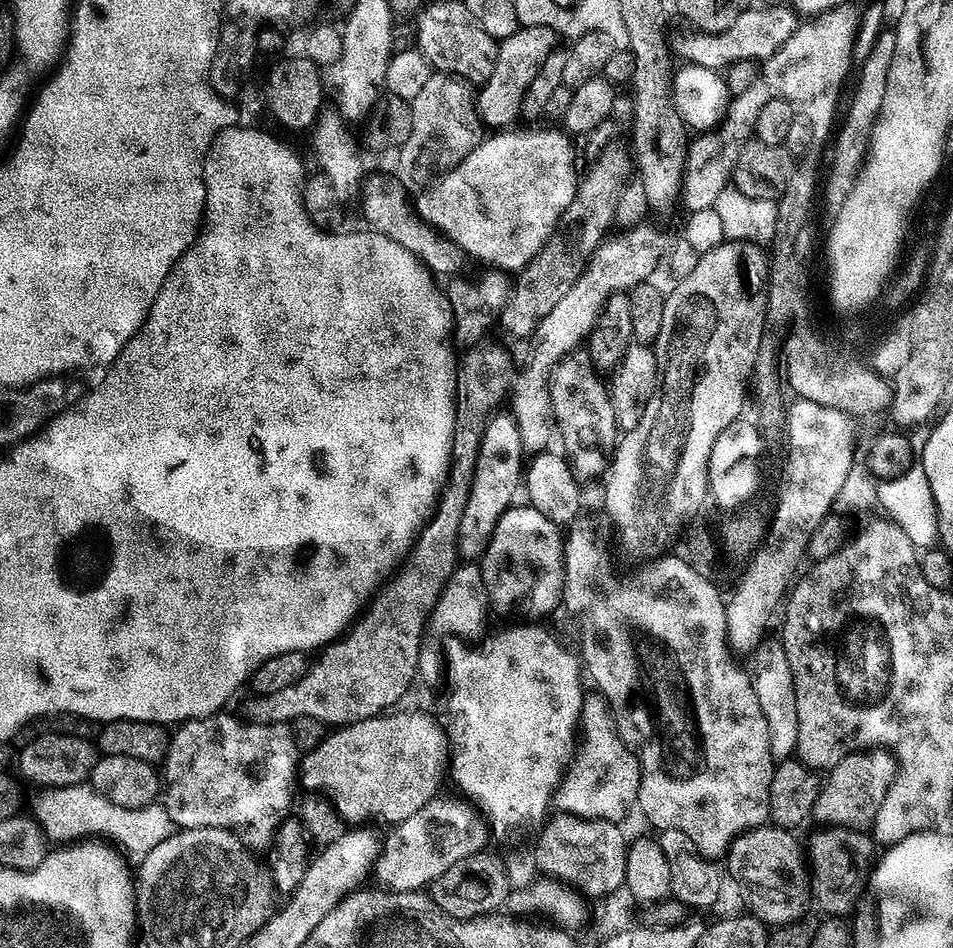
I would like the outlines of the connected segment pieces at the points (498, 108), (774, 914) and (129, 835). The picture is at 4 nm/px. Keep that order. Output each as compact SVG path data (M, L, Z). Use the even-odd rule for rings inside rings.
M522 26L517 32L510 34L510 38L499 41L490 78L484 84L479 85L478 95L475 97L480 118L489 129L503 129L511 125L508 123L512 119L517 119L520 113L520 99L526 94L534 74L538 74L542 62L546 62L551 52L557 51L556 36L558 32L554 28L546 26L525 28Z
M761 826L743 832L736 841L728 847L726 863L728 872L734 883L740 887L740 896L748 903L747 911L763 920L768 926L783 926L794 924L805 919L804 911L810 908L812 886L810 883L810 868L806 863L806 852L795 840L793 833L786 828Z
M91 783L43 789L36 802L35 819L44 828L48 838L56 844L66 844L87 837L86 834L104 834L114 840L127 859L134 864L145 860L146 854L176 831L173 820L163 803L153 802L144 807L126 808L114 805L98 794Z

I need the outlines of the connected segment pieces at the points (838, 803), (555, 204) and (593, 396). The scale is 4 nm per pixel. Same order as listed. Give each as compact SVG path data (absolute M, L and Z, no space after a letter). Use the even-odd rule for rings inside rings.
M865 750L863 752L852 752L844 756L827 773L826 779L820 785L820 792L816 795L813 803L811 819L817 820L817 825L831 826L833 828L846 828L849 830L864 830L871 825L873 818L878 812L878 806L884 800L884 794L889 785L895 779L895 761L890 752L886 750Z
M500 130L495 134L488 134L483 137L480 144L467 154L462 162L458 162L456 166L445 172L431 185L432 193L424 192L420 196L419 215L429 224L437 229L440 233L447 236L452 242L456 243L461 250L469 257L472 256L476 260L486 260L487 265L493 266L495 269L503 270L509 274L516 274L522 268L535 258L542 250L544 244L551 238L553 232L557 228L557 224L563 216L563 212L573 202L576 187L578 183L578 171L576 172L576 152L572 149L569 133L564 130L560 132L508 132L512 130Z
M581 358L563 360L552 372L548 381L554 428L558 440L564 443L563 455L566 457L577 481L603 477L608 471L610 457L618 443L618 425L614 418L614 406L609 389L600 385L589 361Z

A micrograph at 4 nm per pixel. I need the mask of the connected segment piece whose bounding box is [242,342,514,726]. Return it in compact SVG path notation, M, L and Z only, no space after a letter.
M481 342L469 347L465 351L468 353L459 357L456 382L456 430L452 439L452 466L448 473L448 482L440 493L440 502L436 505L432 519L425 525L402 567L373 595L366 611L353 623L351 629L340 639L324 645L317 655L321 656L309 663L308 673L305 676L298 678L294 686L286 686L286 690L278 690L274 694L265 696L253 695L253 700L248 700L244 704L243 719L254 724L288 724L305 716L318 718L325 726L343 726L395 709L399 705L396 703L407 694L408 687L411 684L413 686L417 679L418 655L422 649L420 627L425 627L426 619L432 613L440 589L458 567L456 550L458 522L462 520L462 510L466 508L466 498L470 494L482 434L493 416L497 415L499 408L496 407L503 400L505 403L509 399L514 379L511 354L496 344L488 343Z

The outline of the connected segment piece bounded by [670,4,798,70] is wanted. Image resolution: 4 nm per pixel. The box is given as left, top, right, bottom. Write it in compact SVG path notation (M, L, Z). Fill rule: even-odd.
M772 4L769 8L749 6L738 18L734 18L734 26L721 32L702 32L687 30L681 36L671 37L670 47L681 61L697 64L717 70L727 70L734 62L755 60L763 62L776 53L794 34L798 23L798 16L791 7L783 8L780 4Z

